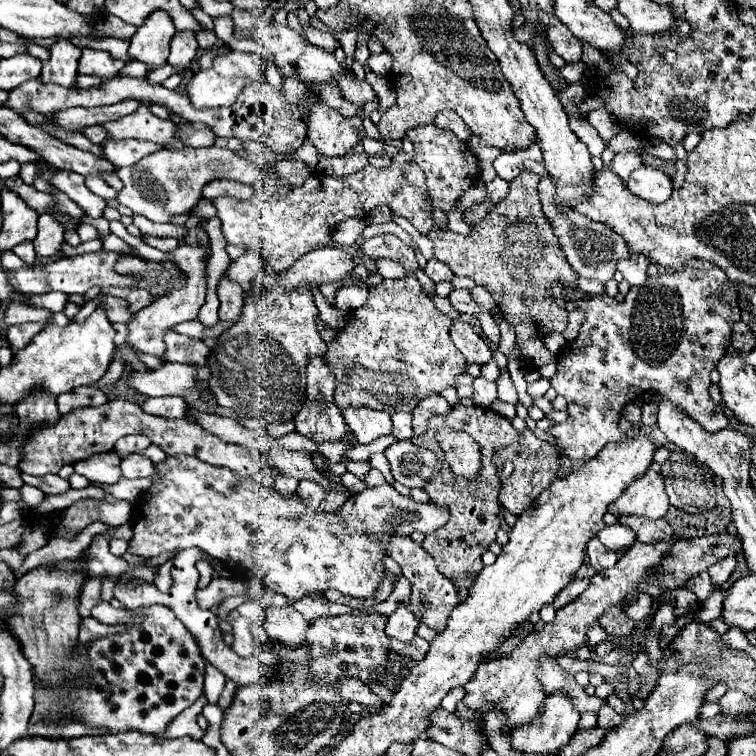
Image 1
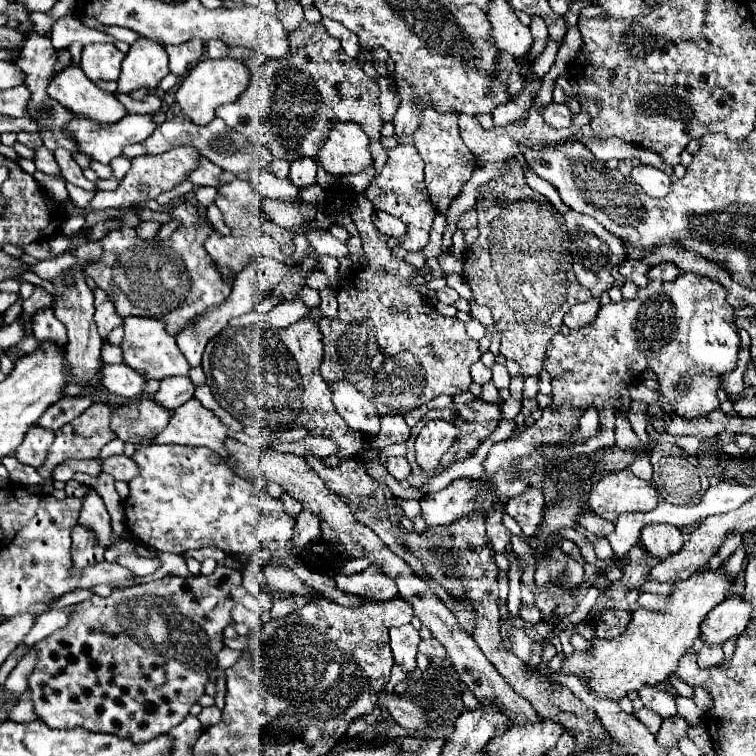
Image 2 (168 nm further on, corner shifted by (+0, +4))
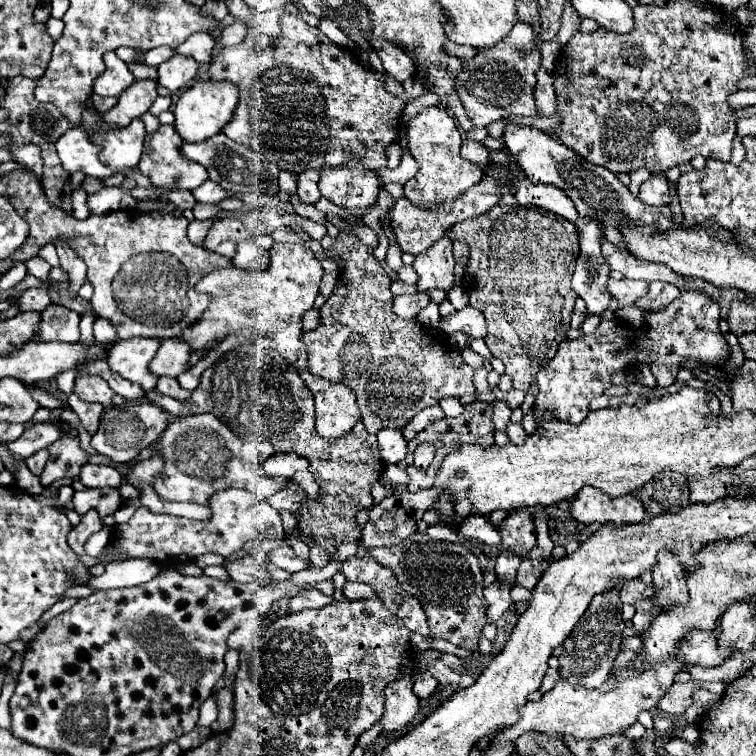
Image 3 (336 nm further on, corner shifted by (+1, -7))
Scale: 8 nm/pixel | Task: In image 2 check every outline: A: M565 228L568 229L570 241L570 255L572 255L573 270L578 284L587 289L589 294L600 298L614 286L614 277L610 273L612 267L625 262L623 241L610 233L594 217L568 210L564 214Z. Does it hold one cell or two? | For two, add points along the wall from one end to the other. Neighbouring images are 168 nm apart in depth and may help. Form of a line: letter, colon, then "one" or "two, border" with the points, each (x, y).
A: one

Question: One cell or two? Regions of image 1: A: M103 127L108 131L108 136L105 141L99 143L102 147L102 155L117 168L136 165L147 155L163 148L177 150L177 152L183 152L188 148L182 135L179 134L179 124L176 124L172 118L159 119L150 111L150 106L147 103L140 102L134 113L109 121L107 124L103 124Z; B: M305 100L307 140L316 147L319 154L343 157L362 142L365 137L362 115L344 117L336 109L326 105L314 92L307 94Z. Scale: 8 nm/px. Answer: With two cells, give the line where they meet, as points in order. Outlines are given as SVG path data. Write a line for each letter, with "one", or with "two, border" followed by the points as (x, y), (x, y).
A: two, border (107, 138), (147, 140), (163, 147)
B: one

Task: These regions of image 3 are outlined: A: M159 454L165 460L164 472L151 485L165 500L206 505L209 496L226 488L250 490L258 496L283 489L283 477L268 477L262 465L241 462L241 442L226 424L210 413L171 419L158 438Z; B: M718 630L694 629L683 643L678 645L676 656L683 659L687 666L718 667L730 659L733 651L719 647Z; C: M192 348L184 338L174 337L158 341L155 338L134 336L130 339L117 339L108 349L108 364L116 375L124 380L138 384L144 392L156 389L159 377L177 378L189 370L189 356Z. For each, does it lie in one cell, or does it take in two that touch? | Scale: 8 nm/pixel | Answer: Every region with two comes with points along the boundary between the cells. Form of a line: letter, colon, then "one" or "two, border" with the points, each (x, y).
A: one
B: one
C: two, border (159, 342), (158, 349), (149, 367), (160, 376)

